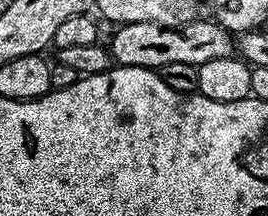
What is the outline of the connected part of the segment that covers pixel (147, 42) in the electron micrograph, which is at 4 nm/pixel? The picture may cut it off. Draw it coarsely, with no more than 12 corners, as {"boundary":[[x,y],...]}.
{"boundary":[[126,23],[110,40],[117,66],[199,67],[233,56],[223,25]]}

